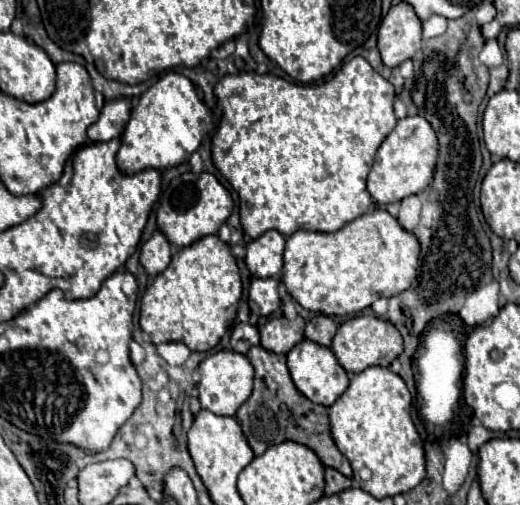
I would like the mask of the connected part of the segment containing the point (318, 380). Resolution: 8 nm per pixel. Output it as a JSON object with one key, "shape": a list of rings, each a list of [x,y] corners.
{"shape":[[[311,340],[299,342],[287,354],[287,366],[289,366],[289,374],[293,378],[293,384],[299,388],[299,392],[303,392],[303,396],[307,396],[307,400],[311,400],[315,404],[331,406],[345,392],[345,388],[349,386],[349,376],[337,364],[335,354],[329,348],[323,348],[315,342],[311,342]]]}

